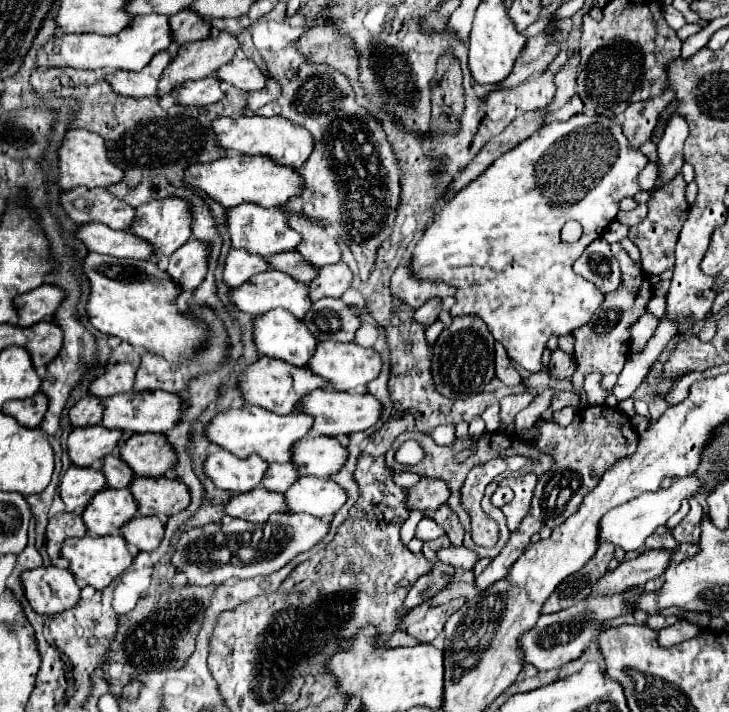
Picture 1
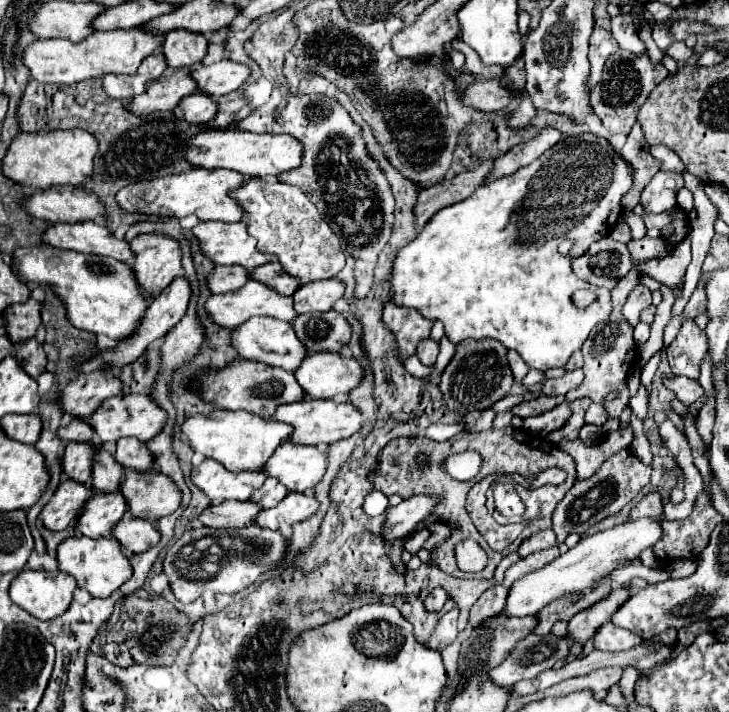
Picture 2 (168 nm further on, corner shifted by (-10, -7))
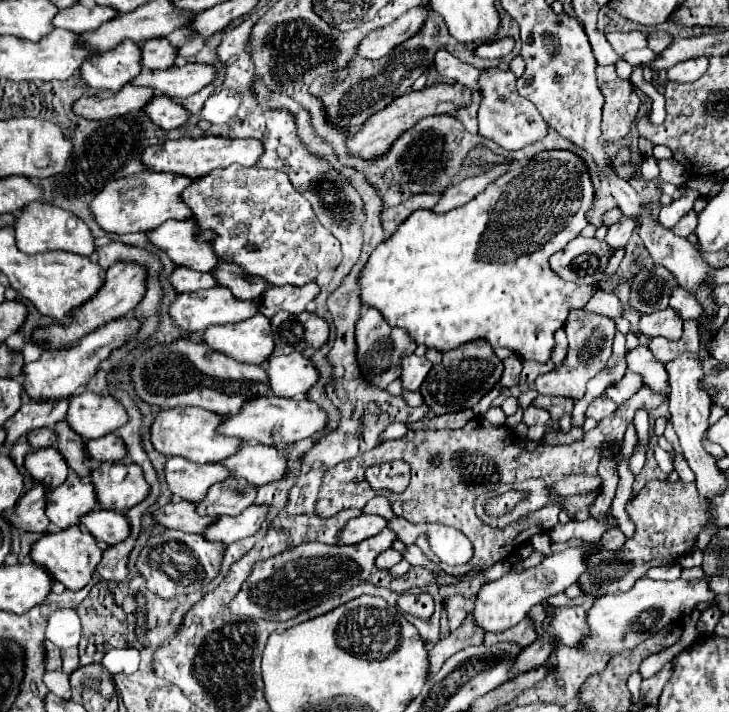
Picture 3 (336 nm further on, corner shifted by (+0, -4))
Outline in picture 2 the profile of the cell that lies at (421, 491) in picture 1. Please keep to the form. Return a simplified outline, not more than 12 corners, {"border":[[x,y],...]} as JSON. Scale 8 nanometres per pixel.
{"border":[[412,495],[388,507],[384,539],[412,533],[438,495]]}

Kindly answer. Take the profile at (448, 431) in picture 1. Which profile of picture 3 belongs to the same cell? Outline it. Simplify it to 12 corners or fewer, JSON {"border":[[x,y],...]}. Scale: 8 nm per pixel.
{"border":[[394,422],[380,434],[380,442],[400,438],[408,432],[406,424]]}

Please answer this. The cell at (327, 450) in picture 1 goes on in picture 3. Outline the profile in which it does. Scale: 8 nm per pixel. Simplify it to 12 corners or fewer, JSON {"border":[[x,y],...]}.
{"border":[[244,442],[222,460],[254,486],[282,480],[284,450]]}

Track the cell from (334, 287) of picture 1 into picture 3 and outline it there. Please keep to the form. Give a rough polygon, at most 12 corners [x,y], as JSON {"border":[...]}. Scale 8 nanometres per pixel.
{"border":[[268,286],[258,298],[260,314],[272,318],[278,310],[304,312],[320,288]]}

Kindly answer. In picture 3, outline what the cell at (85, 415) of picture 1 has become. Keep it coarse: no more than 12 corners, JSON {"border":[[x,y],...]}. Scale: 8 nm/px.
{"border":[[50,428],[30,432],[26,438],[34,450],[56,446]]}

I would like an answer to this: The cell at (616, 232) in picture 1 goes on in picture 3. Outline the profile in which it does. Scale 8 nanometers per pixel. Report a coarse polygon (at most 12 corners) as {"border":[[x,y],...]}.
{"border":[[688,188],[680,200],[662,206],[658,220],[676,226],[692,210],[700,190]]}

